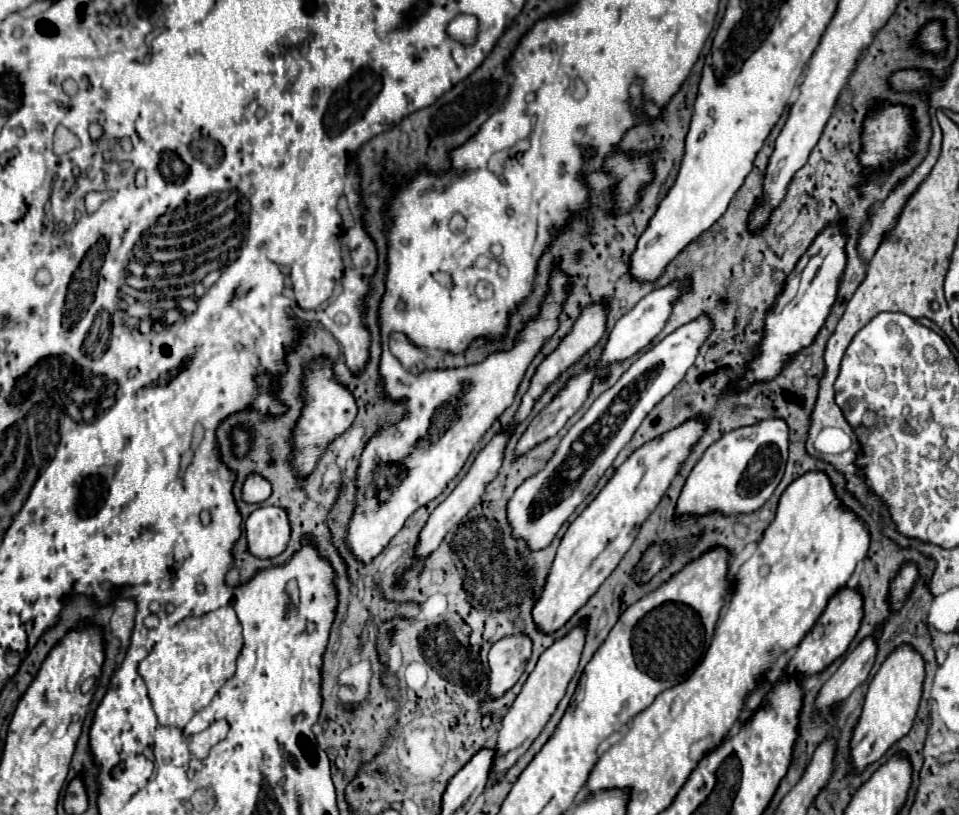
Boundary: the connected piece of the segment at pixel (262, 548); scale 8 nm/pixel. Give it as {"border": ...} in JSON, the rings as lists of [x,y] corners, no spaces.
{"border":[[[258,508],[246,520],[248,548],[258,558],[270,558],[280,554],[290,538],[288,516],[282,508]]]}

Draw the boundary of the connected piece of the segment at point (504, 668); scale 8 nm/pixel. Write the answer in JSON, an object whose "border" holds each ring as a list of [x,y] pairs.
{"border":[[[524,634],[504,636],[490,648],[490,696],[502,696],[512,688],[526,668],[532,654],[532,640]]]}

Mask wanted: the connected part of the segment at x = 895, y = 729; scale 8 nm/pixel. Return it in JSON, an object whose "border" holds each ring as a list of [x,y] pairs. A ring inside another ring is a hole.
{"border":[[[904,644],[904,648],[896,648],[896,652],[892,652],[884,660],[884,664],[868,686],[862,716],[854,728],[854,738],[850,742],[852,766],[856,772],[862,772],[874,760],[880,760],[892,744],[896,744],[902,736],[910,732],[922,696],[922,682],[924,658],[914,648],[908,648],[908,644]]]}

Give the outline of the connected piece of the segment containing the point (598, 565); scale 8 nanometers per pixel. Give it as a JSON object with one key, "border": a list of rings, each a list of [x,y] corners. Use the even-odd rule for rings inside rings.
{"border":[[[702,418],[686,420],[684,424],[634,450],[634,454],[630,454],[626,462],[616,468],[614,476],[600,490],[600,494],[568,526],[558,546],[558,554],[546,580],[544,592],[532,610],[532,618],[542,632],[554,632],[564,626],[570,616],[574,616],[574,612],[584,606],[584,602],[612,574],[612,570],[632,546],[642,522],[654,512],[704,430],[706,422]]]}

